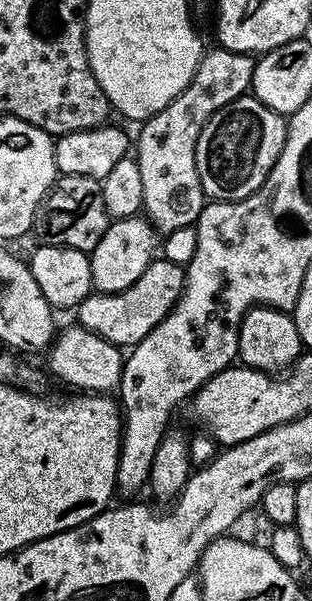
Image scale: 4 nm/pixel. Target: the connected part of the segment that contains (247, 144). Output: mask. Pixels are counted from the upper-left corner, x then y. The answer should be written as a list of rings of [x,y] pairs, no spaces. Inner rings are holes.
[[[254,96],[218,108],[202,128],[202,136],[198,136],[198,176],[205,195],[218,202],[237,202],[259,190],[282,152],[287,134],[288,127],[280,113]]]

